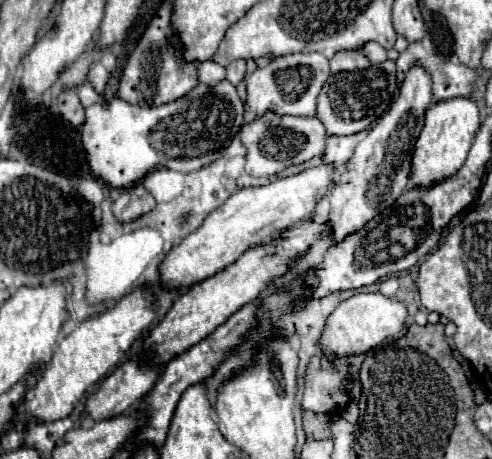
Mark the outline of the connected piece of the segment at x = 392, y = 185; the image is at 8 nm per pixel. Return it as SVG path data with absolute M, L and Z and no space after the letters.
M413 66L407 72L407 78L401 86L397 102L387 110L379 122L369 130L369 134L357 144L351 160L339 176L339 184L329 194L331 212L331 240L339 242L347 238L351 232L363 228L369 220L373 220L379 212L387 210L399 196L409 188L411 174L411 154L413 144L423 128L425 110L431 106L431 76L421 66Z

